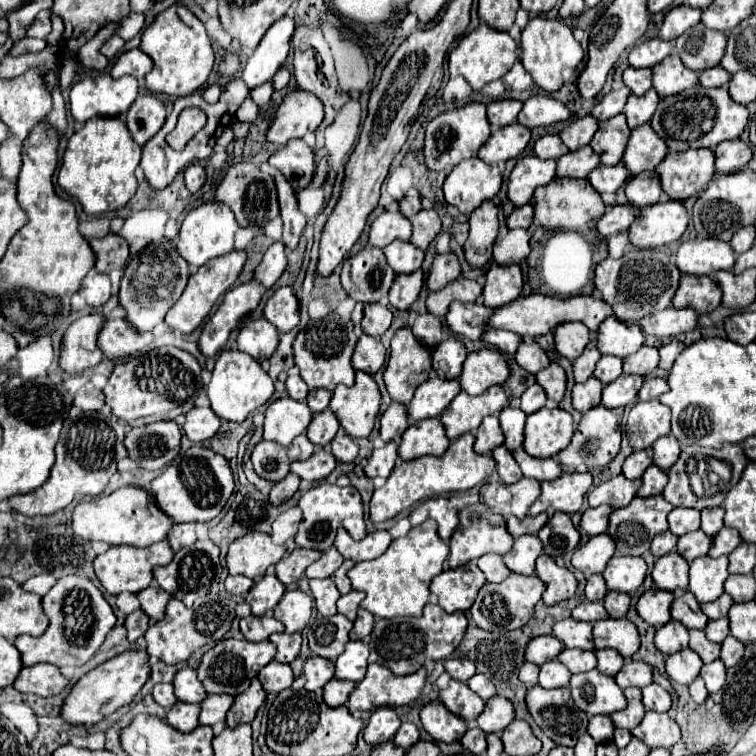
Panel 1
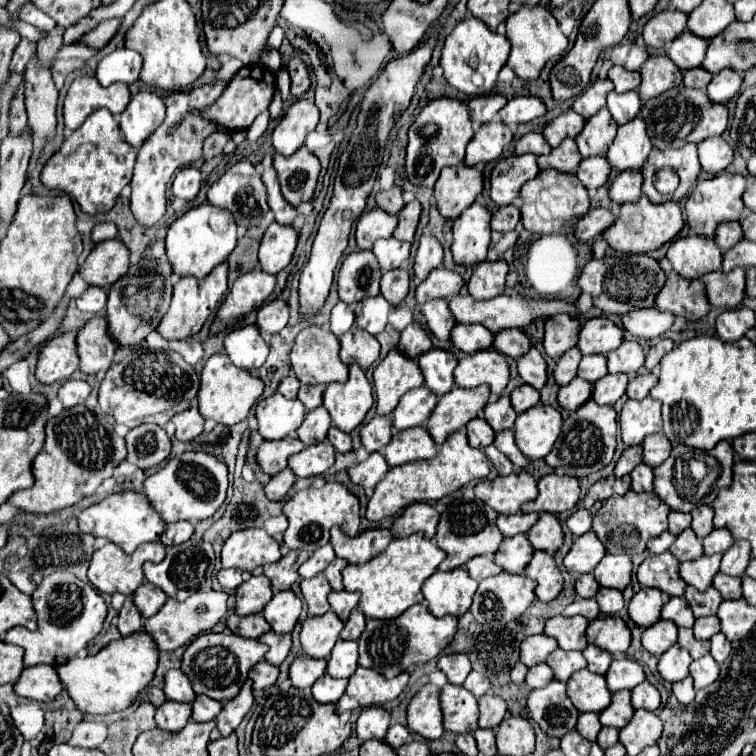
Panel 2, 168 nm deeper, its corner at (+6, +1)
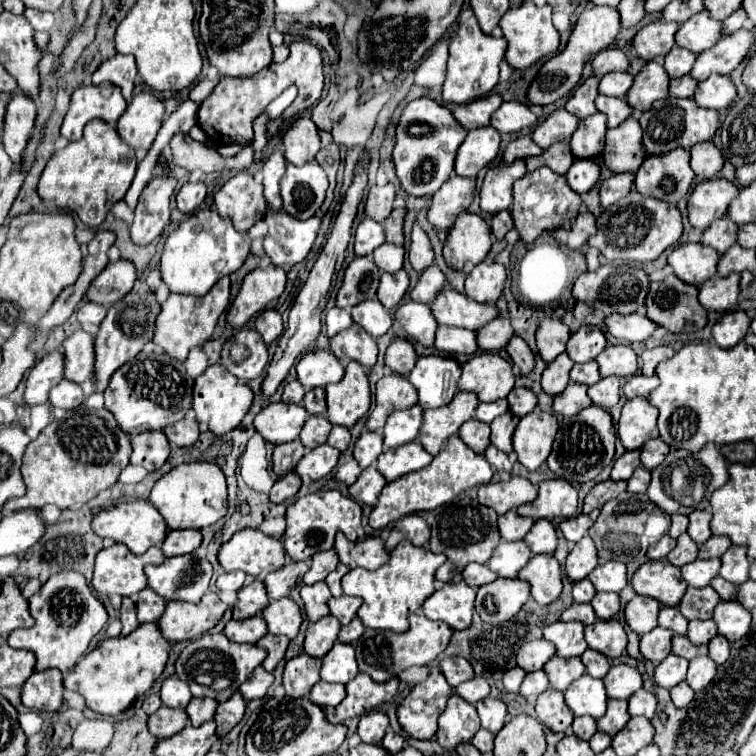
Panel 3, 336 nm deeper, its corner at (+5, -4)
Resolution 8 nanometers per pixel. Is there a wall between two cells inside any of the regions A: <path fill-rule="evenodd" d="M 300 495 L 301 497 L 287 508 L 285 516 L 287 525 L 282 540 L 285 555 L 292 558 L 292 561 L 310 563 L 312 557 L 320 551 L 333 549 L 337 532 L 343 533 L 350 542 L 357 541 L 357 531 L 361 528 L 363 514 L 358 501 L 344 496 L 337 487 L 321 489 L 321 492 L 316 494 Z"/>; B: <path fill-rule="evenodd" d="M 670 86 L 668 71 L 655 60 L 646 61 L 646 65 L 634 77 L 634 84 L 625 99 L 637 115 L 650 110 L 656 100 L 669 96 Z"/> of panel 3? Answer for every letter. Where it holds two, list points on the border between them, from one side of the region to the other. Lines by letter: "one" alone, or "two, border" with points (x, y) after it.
A: one
B: one

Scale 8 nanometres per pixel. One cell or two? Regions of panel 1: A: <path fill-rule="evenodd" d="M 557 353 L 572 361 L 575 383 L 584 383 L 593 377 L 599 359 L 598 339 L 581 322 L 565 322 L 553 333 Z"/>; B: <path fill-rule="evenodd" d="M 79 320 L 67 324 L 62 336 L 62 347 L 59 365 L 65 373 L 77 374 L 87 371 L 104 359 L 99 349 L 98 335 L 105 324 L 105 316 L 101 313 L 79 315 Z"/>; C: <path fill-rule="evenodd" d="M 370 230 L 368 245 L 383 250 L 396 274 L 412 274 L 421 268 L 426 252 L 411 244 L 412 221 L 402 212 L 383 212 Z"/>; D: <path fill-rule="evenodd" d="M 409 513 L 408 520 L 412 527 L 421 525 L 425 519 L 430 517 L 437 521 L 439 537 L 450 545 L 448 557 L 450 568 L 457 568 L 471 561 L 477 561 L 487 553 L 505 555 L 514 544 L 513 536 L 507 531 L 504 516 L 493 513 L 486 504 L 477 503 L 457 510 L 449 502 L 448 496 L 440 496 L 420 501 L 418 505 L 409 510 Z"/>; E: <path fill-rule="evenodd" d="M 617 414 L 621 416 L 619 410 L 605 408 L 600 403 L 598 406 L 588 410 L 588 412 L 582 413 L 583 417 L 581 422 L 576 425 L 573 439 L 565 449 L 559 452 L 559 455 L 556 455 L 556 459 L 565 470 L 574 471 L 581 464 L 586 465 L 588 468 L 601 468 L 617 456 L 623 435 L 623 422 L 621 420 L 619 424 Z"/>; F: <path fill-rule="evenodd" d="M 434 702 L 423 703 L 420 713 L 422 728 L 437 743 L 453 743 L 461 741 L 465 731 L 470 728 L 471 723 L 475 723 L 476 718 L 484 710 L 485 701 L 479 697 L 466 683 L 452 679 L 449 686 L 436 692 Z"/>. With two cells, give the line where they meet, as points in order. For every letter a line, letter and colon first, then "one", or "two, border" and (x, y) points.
A: two, border (591, 336), (584, 349), (572, 361)
B: one
C: two, border (409, 241), (394, 239), (381, 248)
D: two, border (458, 510), (457, 525), (450, 536), (449, 542)
E: one
F: two, border (435, 697), (454, 714), (472, 722)

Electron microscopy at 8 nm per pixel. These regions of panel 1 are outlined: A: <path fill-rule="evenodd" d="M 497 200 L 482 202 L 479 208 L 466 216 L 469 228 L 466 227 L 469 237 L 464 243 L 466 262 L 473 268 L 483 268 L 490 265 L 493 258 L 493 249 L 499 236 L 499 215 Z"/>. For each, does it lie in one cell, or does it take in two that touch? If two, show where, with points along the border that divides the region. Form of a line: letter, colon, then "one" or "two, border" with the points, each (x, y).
A: one

